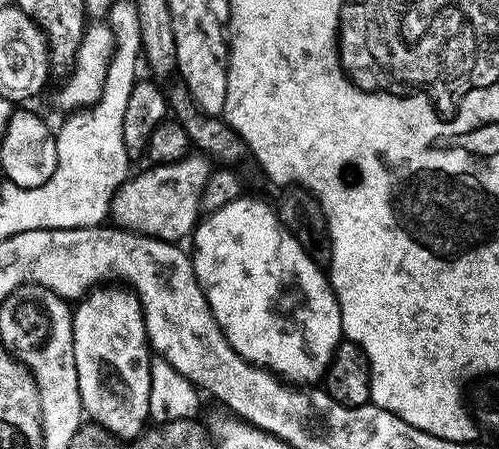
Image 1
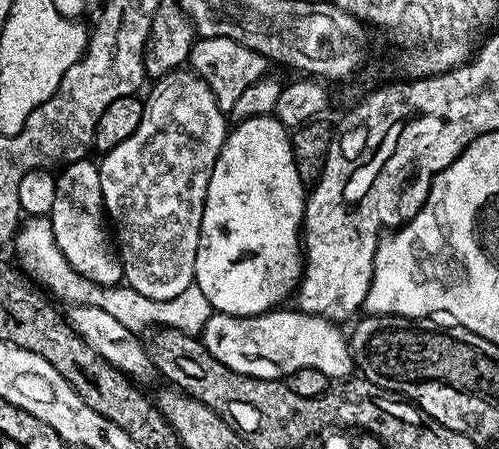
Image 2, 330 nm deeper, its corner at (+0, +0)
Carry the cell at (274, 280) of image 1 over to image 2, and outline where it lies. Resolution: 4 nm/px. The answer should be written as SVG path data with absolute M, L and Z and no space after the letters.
M275 115L255 116L239 121L224 138L224 145L214 162L214 170L210 174L210 186L206 190L206 202L202 214L202 230L198 242L198 254L194 262L196 278L194 283L202 294L206 294L206 302L210 302L213 312L230 314L231 316L257 316L263 312L279 309L284 299L291 297L297 291L302 275L302 225L304 223L304 201L306 199L306 185L301 180L298 170L294 166L292 153L292 137L289 129L282 122L276 120Z

